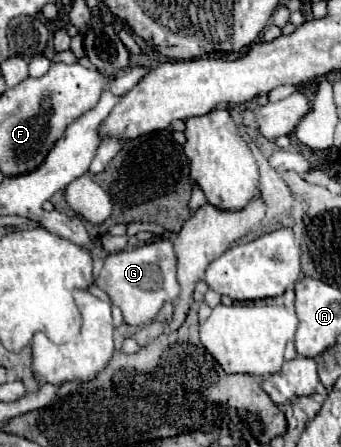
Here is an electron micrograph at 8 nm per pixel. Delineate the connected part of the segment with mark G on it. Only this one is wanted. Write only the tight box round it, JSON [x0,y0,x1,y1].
[97,238,179,326]

